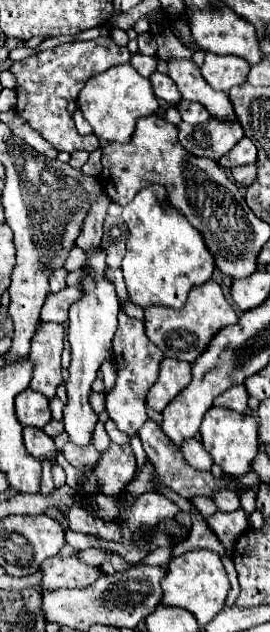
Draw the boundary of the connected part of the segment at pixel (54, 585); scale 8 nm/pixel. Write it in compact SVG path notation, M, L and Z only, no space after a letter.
M63 545L59 555L53 559L45 559L41 565L43 569L43 579L41 579L41 589L51 591L51 589L61 589L61 587L89 587L95 583L103 571L101 567L85 565L77 559L77 549Z

